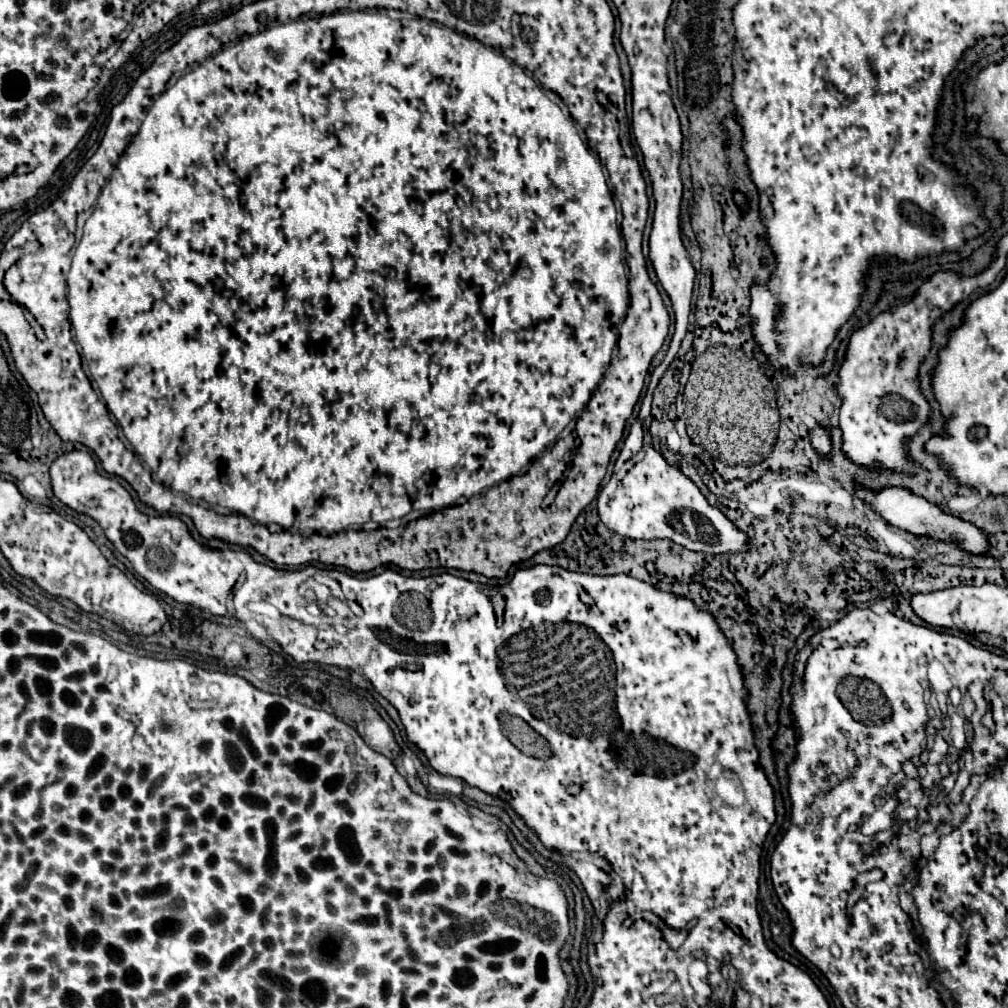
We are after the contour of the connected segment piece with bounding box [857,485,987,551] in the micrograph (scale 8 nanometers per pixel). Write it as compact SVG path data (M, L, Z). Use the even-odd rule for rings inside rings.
M857 485L857 497L871 503L873 509L881 513L887 523L899 529L905 529L915 535L935 535L935 539L955 539L961 547L967 547L967 551L987 551L987 539L983 539L983 531L975 531L975 527L971 527L971 523L963 523L963 519L951 519L951 515L943 515L939 507L927 503L925 499L919 499L917 495L911 495L909 491L889 487L879 493L873 493L867 491L863 485Z

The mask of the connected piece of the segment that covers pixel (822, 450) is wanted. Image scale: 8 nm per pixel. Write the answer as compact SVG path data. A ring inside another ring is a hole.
M815 427L811 429L811 445L815 447L815 451L819 451L819 455L827 457L831 451L831 439L829 433L823 427Z

